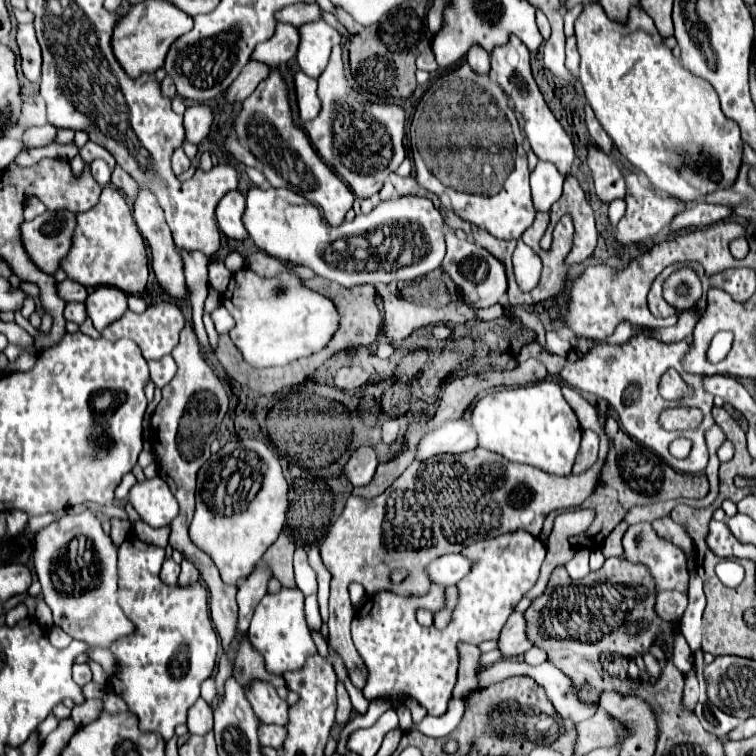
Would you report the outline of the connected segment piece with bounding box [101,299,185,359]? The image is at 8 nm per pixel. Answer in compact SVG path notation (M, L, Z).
M165 299L165 301L155 301L153 307L147 309L143 315L137 315L133 311L127 311L119 321L111 323L109 327L105 327L101 331L101 335L105 339L109 339L109 337L121 337L121 339L127 337L127 339L133 339L141 347L145 359L161 359L163 355L171 353L173 347L177 345L181 327L185 327L185 319L183 319L181 307L175 301Z

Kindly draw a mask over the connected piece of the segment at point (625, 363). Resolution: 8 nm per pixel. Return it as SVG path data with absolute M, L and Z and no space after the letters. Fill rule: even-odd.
M635 335L631 337L625 345L617 345L617 347L609 347L609 345L597 345L593 351L589 351L587 355L581 355L579 351L571 351L567 365L561 371L561 379L579 389L579 391L589 391L605 401L609 401L615 411L619 413L619 423L623 427L625 433L629 433L633 439L637 439L639 443L643 443L645 447L653 449L659 457L663 457L675 471L681 473L705 473L707 461L709 461L709 451L707 451L707 443L705 443L705 431L715 425L713 417L711 417L711 407L713 407L713 395L709 395L705 391L705 387L701 387L701 379L705 379L705 375L695 375L683 369L681 359L687 355L687 351L691 349L693 337L685 337L685 341L679 343L671 343L671 345L663 345L659 343L655 337L647 337L647 335ZM669 369L677 369L679 375L695 389L695 395L689 399L679 399L679 401L665 401L657 387L659 387L659 379L661 375ZM669 407L699 407L705 415L703 423L695 429L695 431L665 431L659 425L659 415L669 409ZM685 437L693 443L691 453L685 459L677 459L669 453L669 445L671 441Z

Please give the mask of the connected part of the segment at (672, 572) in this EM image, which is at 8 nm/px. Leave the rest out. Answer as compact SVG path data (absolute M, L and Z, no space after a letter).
M649 523L643 527L633 525L633 533L629 531L627 535L627 545L625 547L625 559L631 563L643 563L649 567L651 575L657 581L657 589L679 589L685 591L689 585L689 573L685 565L685 555L683 551L669 543L663 541L655 535Z

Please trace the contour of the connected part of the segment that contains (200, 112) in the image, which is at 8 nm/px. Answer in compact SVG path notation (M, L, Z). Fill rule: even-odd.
M191 105L185 111L185 129L187 129L187 141L199 143L203 141L213 125L213 111L207 105Z

